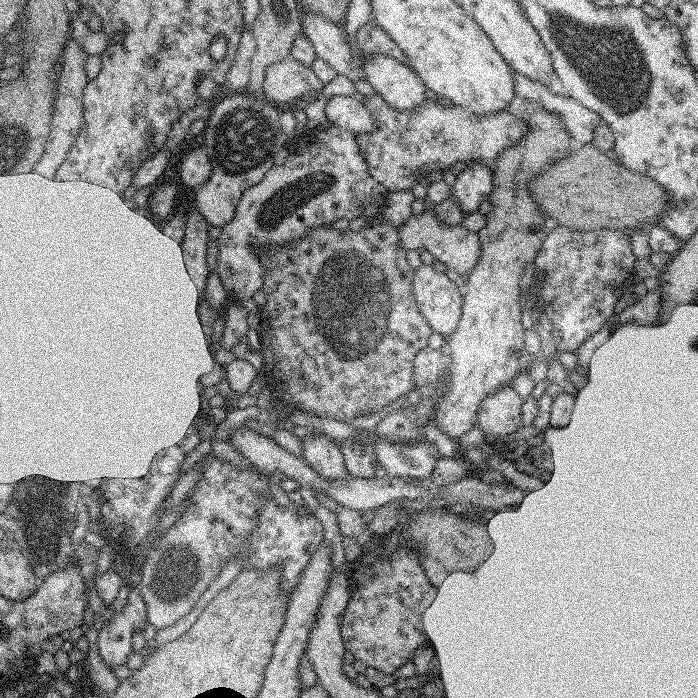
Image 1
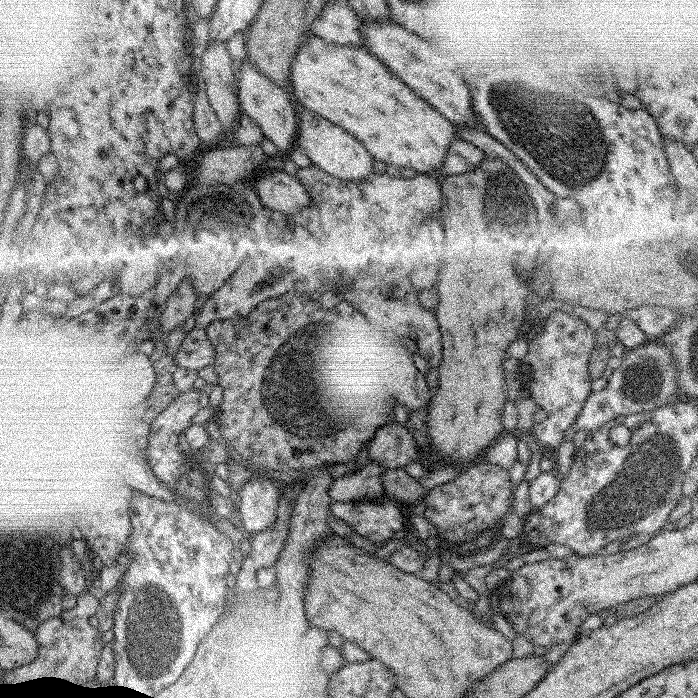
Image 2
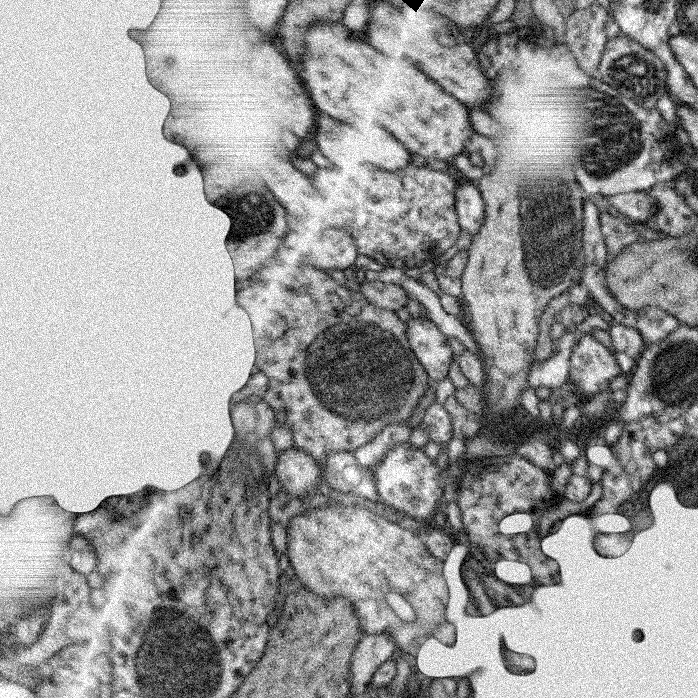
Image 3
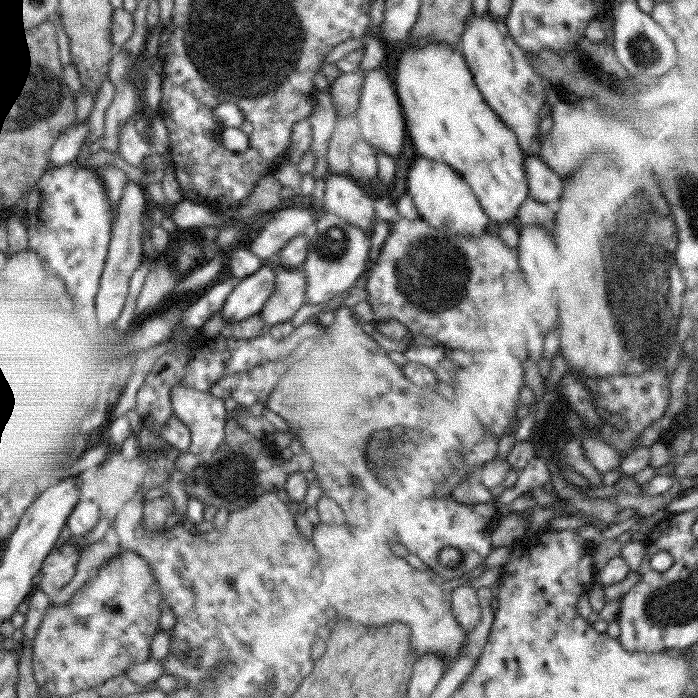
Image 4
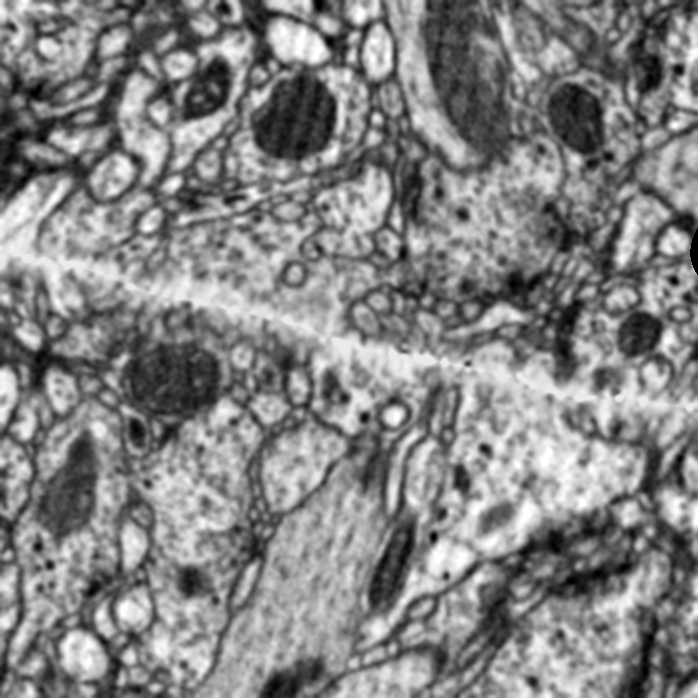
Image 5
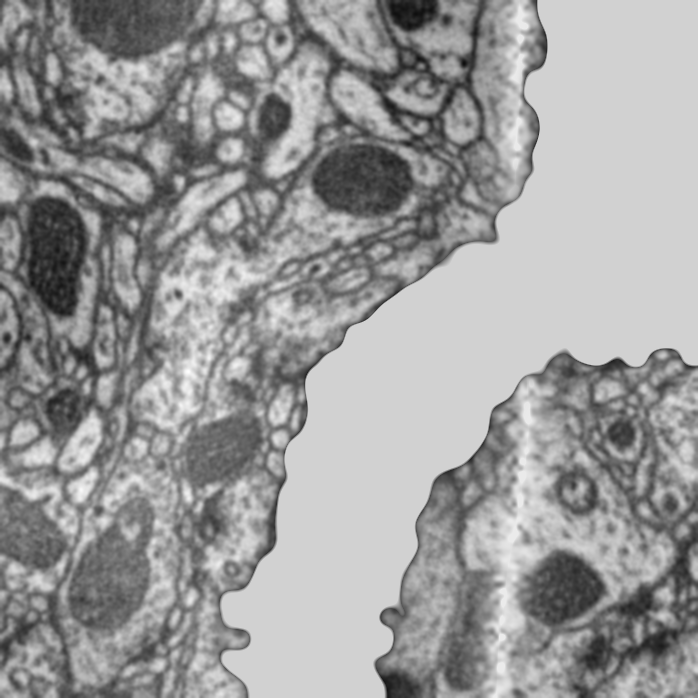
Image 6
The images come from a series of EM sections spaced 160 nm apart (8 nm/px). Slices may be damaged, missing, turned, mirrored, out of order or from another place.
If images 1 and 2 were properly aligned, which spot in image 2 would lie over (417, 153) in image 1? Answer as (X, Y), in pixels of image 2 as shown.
(373, 240)

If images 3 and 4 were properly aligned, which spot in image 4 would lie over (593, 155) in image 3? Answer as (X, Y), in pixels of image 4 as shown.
(682, 226)

